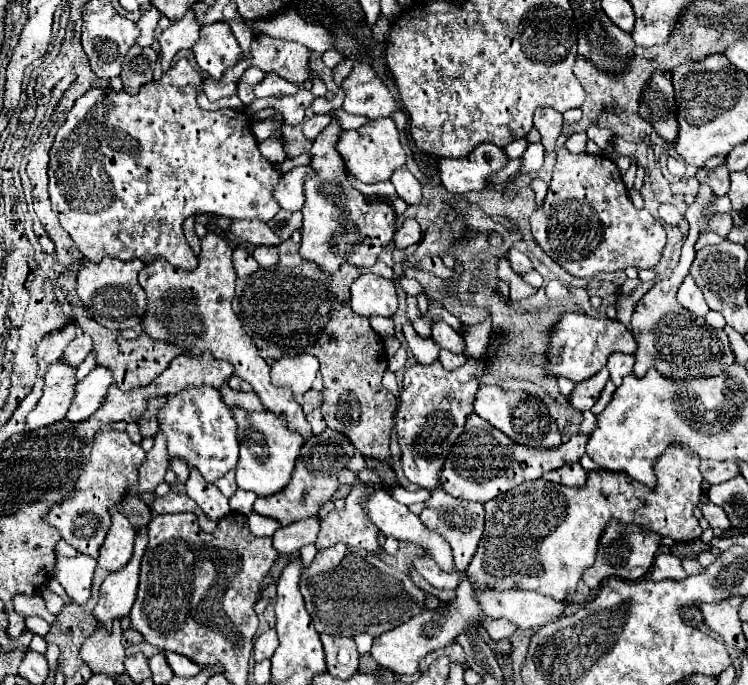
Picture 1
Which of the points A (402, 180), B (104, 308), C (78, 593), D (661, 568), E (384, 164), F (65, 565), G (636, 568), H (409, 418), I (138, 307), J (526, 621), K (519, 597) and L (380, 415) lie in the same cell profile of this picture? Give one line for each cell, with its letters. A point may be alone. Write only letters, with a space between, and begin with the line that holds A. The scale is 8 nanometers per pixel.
A
B I
C F
D
E
G
H
J K
L

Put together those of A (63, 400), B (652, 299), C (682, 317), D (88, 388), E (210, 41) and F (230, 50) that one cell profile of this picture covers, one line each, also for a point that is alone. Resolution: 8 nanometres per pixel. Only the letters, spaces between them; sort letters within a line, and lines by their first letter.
A
B C
D
E F

